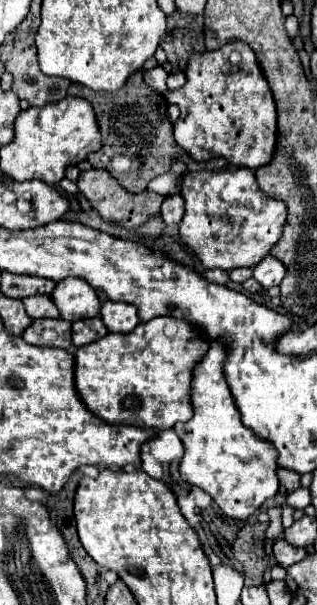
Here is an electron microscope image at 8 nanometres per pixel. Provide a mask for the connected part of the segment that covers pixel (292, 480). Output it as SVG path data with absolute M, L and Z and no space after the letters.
M277 468L277 476L279 476L279 492L283 494L291 494L293 490L299 488L299 474L295 474L293 470L287 470L287 468Z

